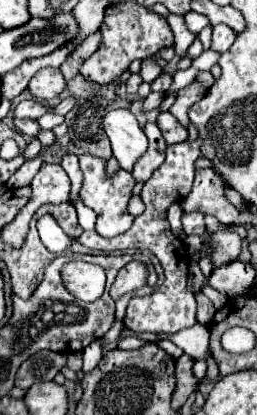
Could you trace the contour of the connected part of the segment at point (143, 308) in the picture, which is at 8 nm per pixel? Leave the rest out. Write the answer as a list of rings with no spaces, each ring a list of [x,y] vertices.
[[[199,139],[193,143],[177,143],[177,145],[169,145],[167,147],[167,155],[165,161],[159,169],[155,169],[153,177],[143,185],[141,191],[141,199],[145,203],[145,211],[135,217],[133,225],[129,231],[125,231],[123,235],[117,235],[115,239],[103,239],[97,231],[85,231],[79,239],[71,239],[63,233],[63,229],[57,225],[57,221],[46,214],[37,221],[37,230],[41,241],[47,245],[47,249],[55,251],[55,253],[63,253],[71,243],[81,243],[87,249],[97,249],[97,251],[105,251],[105,253],[113,253],[113,251],[121,251],[121,249],[147,249],[151,251],[163,265],[165,271],[165,283],[157,289],[157,293],[151,293],[147,297],[133,297],[129,301],[127,307],[127,315],[123,319],[125,327],[131,329],[135,333],[151,332],[151,333],[177,333],[181,329],[193,327],[197,325],[197,303],[195,297],[187,291],[187,249],[185,243],[179,241],[171,229],[169,229],[169,221],[167,221],[167,207],[177,203],[179,199],[187,197],[187,193],[193,187],[193,175],[195,175],[195,159],[199,159]]]

